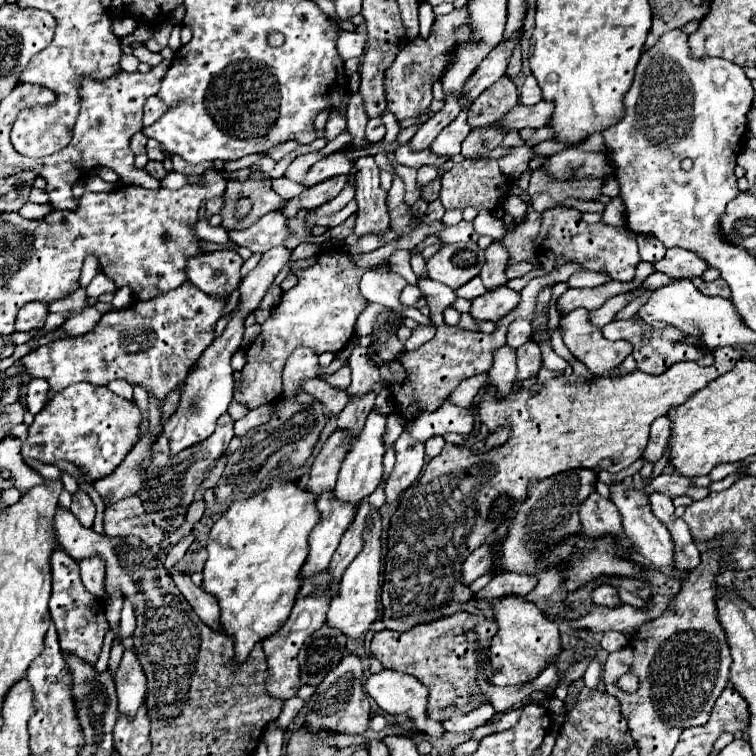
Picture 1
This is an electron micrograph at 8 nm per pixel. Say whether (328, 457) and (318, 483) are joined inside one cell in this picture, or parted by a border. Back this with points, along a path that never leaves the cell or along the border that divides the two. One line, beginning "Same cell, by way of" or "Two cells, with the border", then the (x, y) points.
Same cell, by way of (328, 472)

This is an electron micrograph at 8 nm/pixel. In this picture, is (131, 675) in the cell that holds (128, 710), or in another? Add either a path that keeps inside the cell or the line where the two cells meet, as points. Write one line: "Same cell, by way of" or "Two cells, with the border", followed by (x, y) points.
Same cell, by way of (138, 688)

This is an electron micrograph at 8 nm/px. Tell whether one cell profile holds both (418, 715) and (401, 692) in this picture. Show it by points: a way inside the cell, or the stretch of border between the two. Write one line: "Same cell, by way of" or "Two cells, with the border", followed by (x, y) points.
Same cell, by way of (416, 709)

